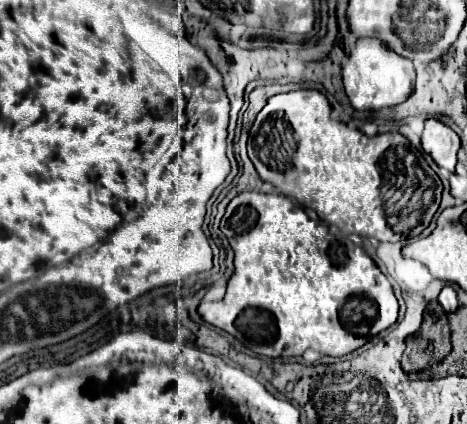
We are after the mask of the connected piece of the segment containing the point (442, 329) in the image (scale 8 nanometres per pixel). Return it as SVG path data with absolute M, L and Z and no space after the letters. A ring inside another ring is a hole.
M426 320L424 322L424 328L410 336L408 342L406 342L406 352L402 356L402 368L406 372L420 372L424 370L428 364L438 364L448 352L450 352L450 332L446 328L446 322L444 320ZM438 338L442 338L446 342L446 348L444 344L434 344L438 342Z

